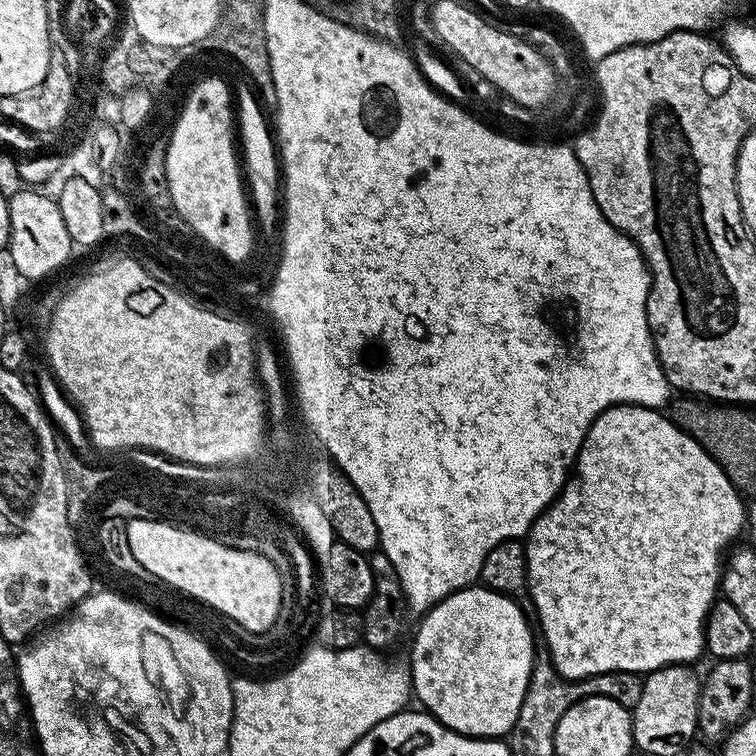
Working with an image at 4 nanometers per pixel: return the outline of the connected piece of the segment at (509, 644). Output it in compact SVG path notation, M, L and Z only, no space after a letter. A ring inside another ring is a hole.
M473 586L471 588L463 588L462 590L458 590L454 594L450 594L446 598L442 598L434 607L426 613L423 613L419 617L420 625L416 628L416 641L412 644L412 660L410 659L410 667L412 670L412 691L414 693L415 699L418 701L421 700L423 707L427 709L427 711L433 716L436 721L440 724L444 724L447 726L451 732L457 732L458 734L462 734L463 736L475 736L477 738L504 738L507 737L508 733L511 732L512 727L514 726L514 722L518 718L518 710L522 710L522 698L526 694L526 686L528 685L528 679L530 678L530 670L532 669L532 663L534 662L534 658L536 657L536 650L538 647L537 641L532 641L532 632L534 636L534 628L528 625L528 620L524 617L525 609L521 607L519 604L515 604L513 600L511 600L508 596L503 596L502 593L494 591L493 588L485 588L483 586Z

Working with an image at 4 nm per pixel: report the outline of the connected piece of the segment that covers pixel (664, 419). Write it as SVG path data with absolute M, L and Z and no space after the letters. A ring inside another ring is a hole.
M615 404L608 408L590 426L586 438L576 455L574 471L564 483L564 489L556 495L552 505L532 523L526 539L523 541L526 554L526 570L528 571L528 593L532 599L531 607L536 608L536 616L540 619L538 632L544 635L543 647L550 650L550 658L567 680L585 680L598 674L607 672L634 672L647 674L665 668L668 664L691 665L705 655L704 620L712 603L718 598L722 588L722 565L726 560L726 553L733 547L732 540L741 539L746 528L746 504L741 493L726 478L726 474L682 430L672 425L671 420L663 411L655 408L643 408L641 404Z

